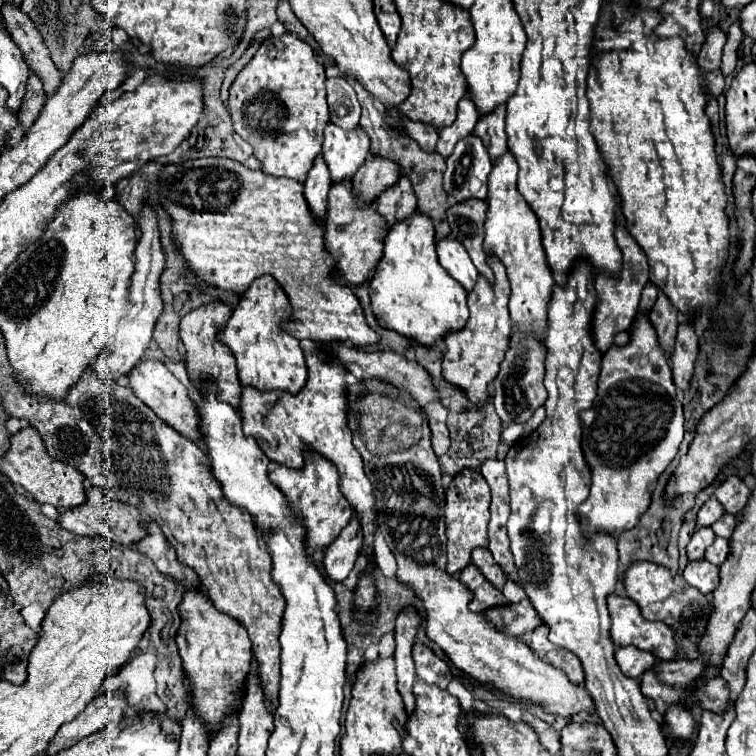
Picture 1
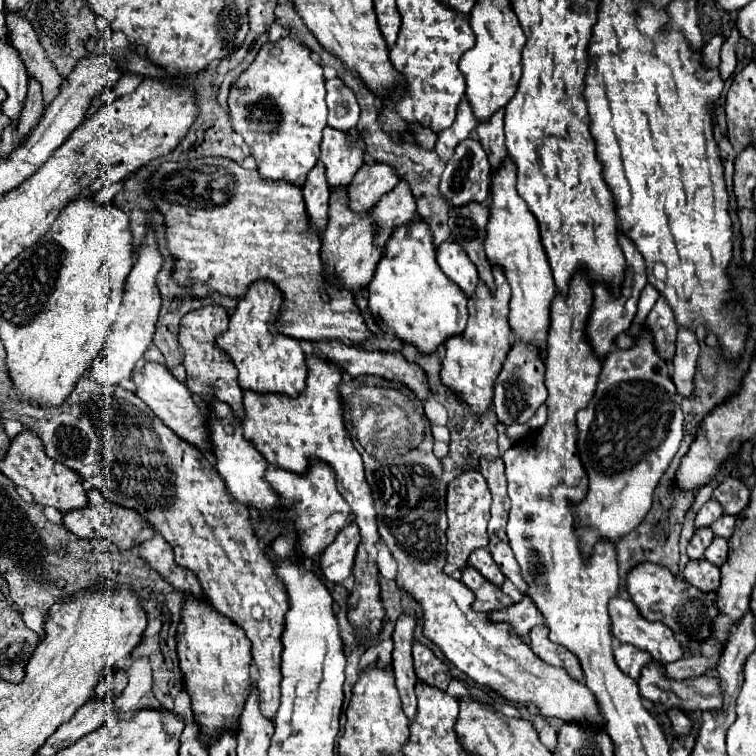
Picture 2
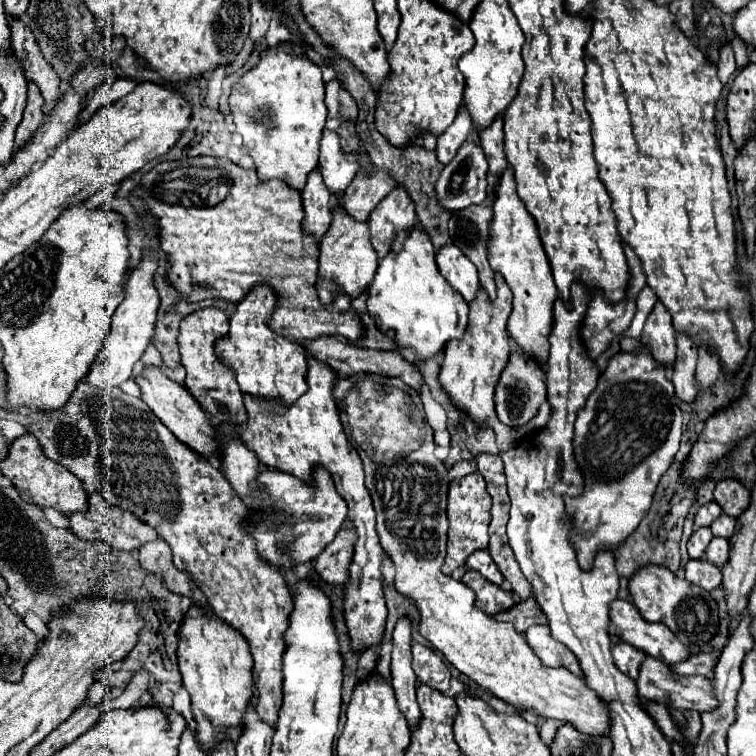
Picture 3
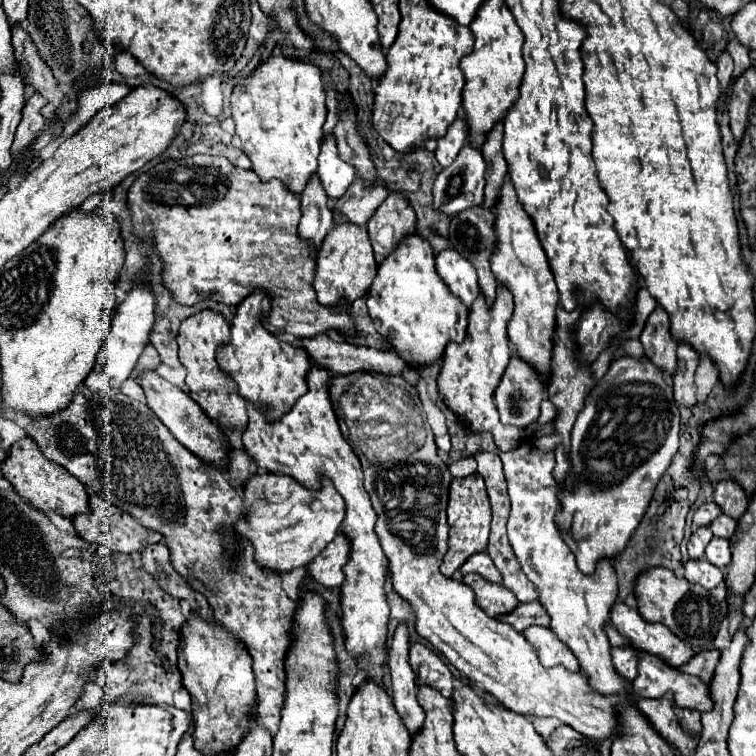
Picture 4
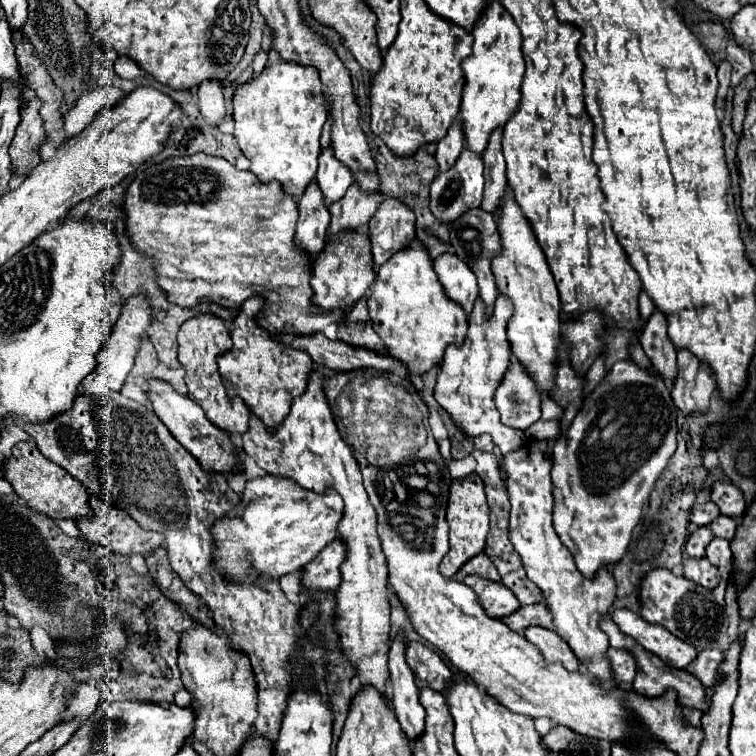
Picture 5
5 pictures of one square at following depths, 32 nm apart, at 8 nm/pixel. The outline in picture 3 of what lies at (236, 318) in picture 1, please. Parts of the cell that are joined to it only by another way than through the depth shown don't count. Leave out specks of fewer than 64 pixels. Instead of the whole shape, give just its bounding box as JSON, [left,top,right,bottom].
[216,286,306,404]

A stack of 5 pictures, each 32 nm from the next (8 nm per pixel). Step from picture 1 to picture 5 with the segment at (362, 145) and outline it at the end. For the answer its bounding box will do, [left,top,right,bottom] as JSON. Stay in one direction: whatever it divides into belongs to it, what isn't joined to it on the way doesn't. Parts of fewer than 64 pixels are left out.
[316,146,352,206]

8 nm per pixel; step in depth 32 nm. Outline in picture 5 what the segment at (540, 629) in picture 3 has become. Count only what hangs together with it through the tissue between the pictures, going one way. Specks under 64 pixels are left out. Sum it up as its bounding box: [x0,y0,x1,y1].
[524,626,580,672]

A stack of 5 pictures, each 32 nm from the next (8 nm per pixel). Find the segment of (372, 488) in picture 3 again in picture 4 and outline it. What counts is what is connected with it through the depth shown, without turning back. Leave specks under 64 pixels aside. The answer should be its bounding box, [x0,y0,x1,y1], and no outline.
[360,432,618,738]

